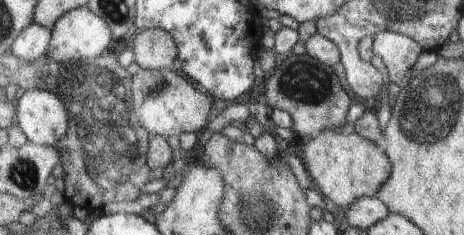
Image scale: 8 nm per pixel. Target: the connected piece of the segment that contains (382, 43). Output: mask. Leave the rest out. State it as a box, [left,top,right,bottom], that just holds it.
[373,31,423,82]

